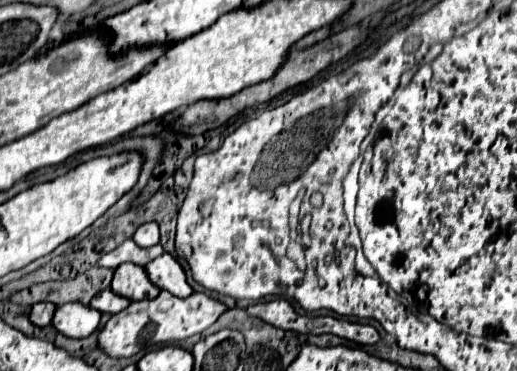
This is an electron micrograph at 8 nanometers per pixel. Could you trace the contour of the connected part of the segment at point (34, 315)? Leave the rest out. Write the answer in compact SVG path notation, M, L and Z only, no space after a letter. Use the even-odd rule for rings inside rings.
M36 303L30 311L30 321L38 327L46 327L46 325L50 325L54 311L56 311L54 303Z

